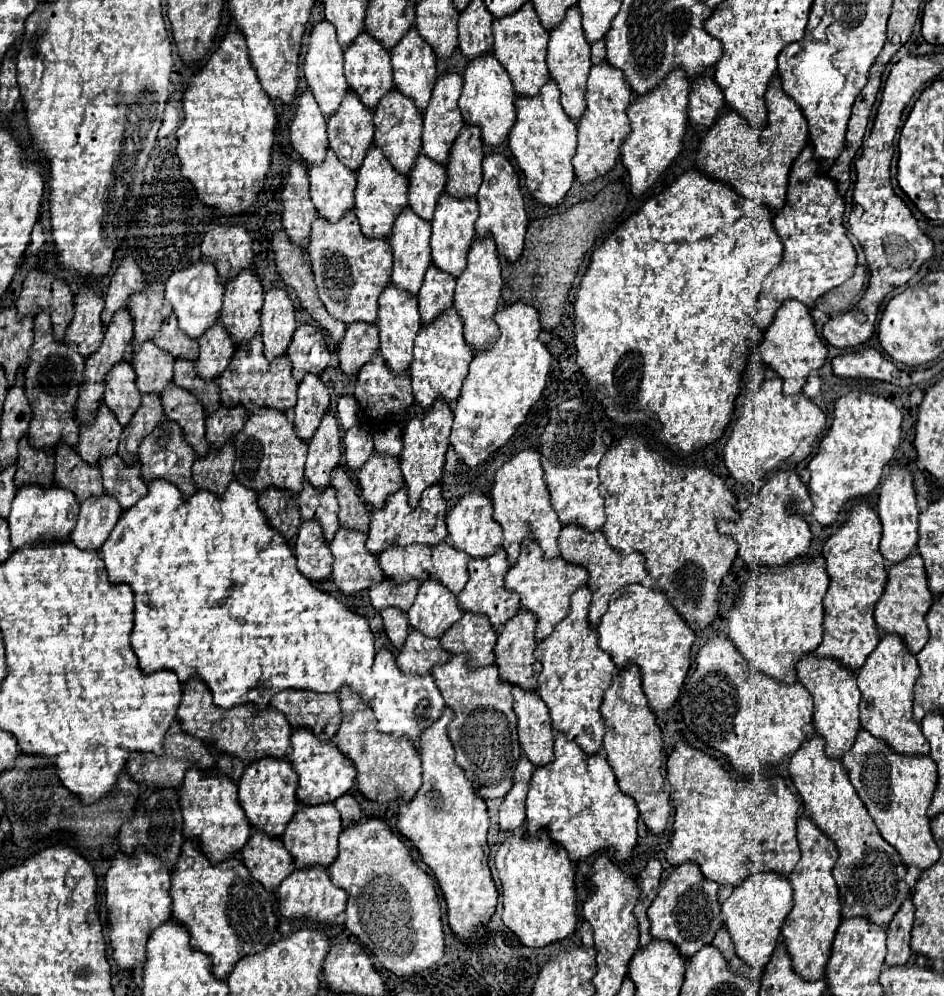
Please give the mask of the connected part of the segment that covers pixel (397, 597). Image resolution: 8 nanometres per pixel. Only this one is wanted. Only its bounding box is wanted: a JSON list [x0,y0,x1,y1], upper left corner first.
[368,577,418,611]

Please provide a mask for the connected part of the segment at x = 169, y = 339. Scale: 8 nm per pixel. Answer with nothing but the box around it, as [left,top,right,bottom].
[154,313,198,361]

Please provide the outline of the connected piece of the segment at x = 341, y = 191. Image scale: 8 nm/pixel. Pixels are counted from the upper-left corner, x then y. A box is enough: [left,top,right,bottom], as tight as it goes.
[308,147,356,221]

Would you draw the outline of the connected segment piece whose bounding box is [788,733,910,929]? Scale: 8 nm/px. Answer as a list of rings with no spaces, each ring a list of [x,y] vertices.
[[[818,733],[808,737],[802,743],[800,751],[790,757],[788,769],[802,797],[804,811],[824,831],[824,835],[836,843],[836,849],[840,853],[832,873],[840,889],[842,915],[866,915],[870,921],[886,929],[892,921],[892,915],[910,893],[904,881],[908,867],[902,863],[900,853],[878,833],[874,819],[868,815],[864,803],[860,801],[848,779],[846,767],[842,767],[840,759],[832,759],[826,755],[824,739]]]

